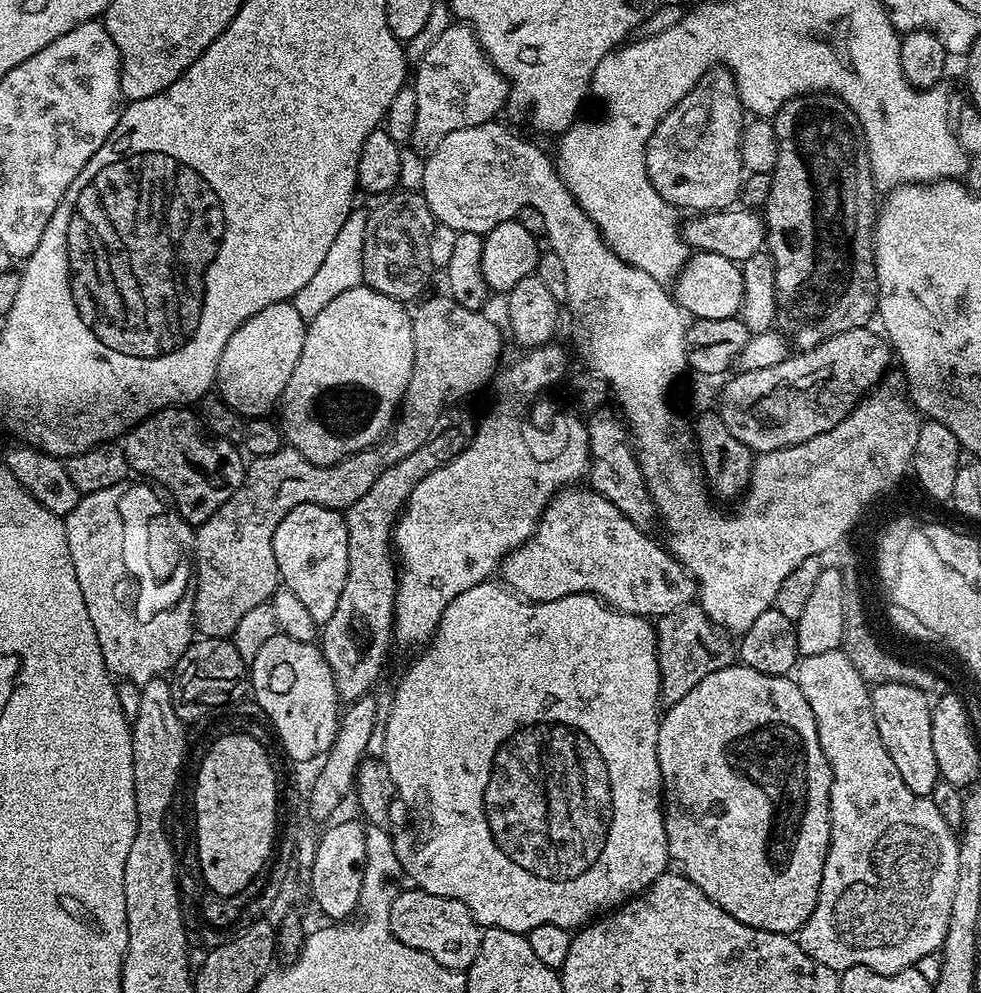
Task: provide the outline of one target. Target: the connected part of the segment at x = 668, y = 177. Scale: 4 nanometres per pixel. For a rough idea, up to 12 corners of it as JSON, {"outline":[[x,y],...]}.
{"outline":[[713,66],[658,122],[644,169],[689,213],[740,194],[746,123]]}

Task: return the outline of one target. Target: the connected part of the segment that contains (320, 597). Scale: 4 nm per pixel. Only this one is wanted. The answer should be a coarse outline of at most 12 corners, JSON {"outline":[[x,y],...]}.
{"outline":[[299,504],[274,530],[283,587],[323,626],[348,573],[348,523]]}

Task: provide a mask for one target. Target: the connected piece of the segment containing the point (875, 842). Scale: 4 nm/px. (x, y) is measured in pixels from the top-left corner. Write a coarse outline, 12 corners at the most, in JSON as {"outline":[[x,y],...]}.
{"outline":[[840,648],[801,656],[832,771],[800,949],[898,974],[939,953],[959,839],[894,766]]}

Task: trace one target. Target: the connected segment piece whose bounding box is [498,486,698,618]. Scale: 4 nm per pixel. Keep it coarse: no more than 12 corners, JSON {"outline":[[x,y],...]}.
{"outline":[[565,486],[498,576],[645,618],[691,572],[591,486]]}

